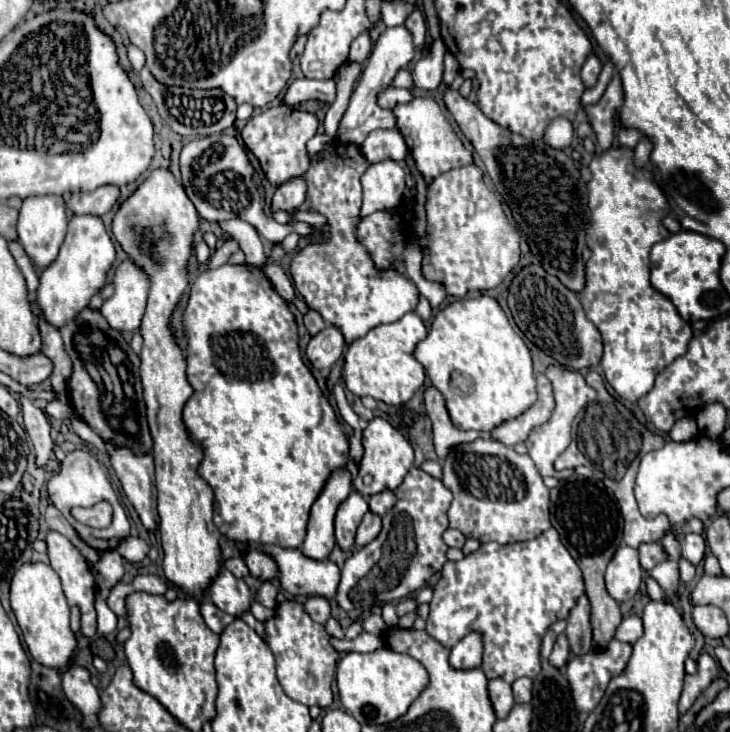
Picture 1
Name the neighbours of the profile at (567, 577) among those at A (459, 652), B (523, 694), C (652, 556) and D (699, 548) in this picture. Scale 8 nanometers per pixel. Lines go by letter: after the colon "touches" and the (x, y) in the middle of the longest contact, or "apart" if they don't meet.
A: touches (482, 642)
B: touches (522, 677)
C: apart
D: apart

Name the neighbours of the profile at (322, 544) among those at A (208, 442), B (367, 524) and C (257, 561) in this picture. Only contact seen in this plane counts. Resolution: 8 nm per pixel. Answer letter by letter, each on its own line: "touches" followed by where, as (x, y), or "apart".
A: touches (315, 501)
B: apart
C: apart

